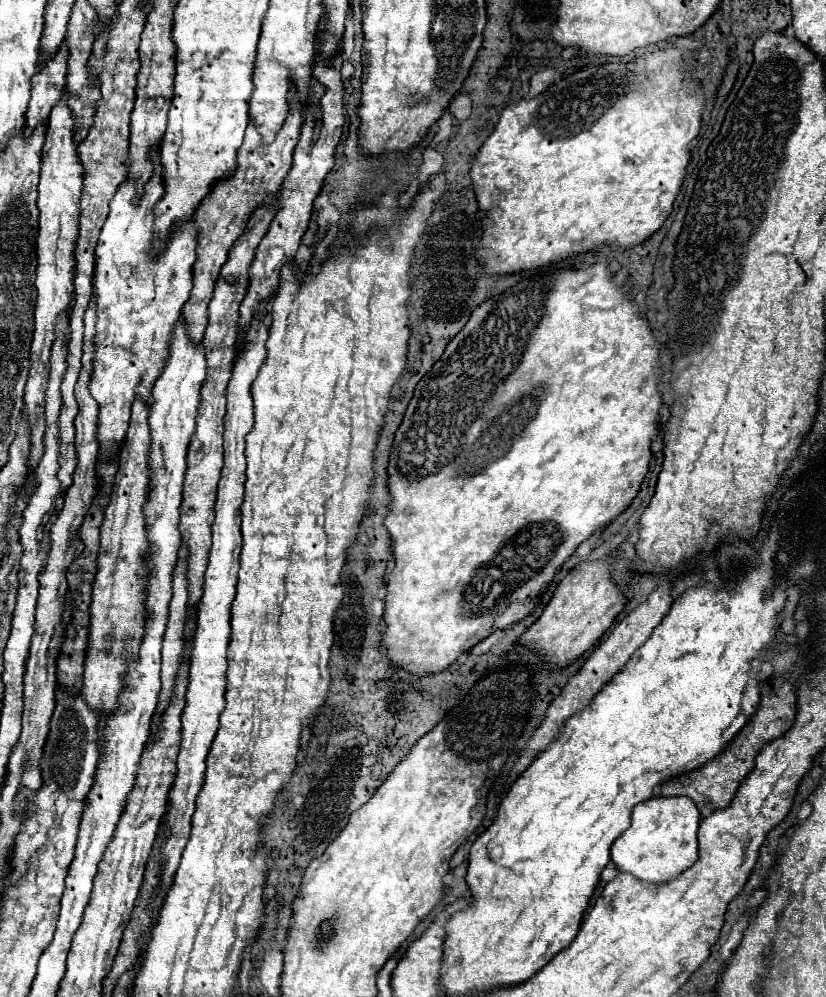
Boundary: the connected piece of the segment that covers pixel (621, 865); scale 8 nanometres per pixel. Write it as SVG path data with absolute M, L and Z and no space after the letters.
M659 796L651 798L647 802L641 802L633 808L633 820L631 826L613 842L611 846L611 860L621 872L629 872L641 880L647 882L667 882L675 876L679 876L683 870L687 870L697 860L697 830L699 830L699 810L689 800L689 796Z

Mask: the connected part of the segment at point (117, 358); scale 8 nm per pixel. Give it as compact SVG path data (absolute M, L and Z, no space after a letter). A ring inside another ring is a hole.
M159 150L153 154L155 176L145 184L145 192L139 204L133 204L137 186L133 180L125 180L113 196L109 218L101 230L95 248L95 352L89 392L99 404L97 416L97 442L99 460L111 460L119 452L131 416L135 398L151 404L153 380L165 368L165 356L169 356L169 336L173 336L173 324L181 318L181 308L191 292L191 272L195 262L197 230L193 220L185 222L171 234L171 242L165 252L151 260L149 246L153 236L153 206L163 196Z

